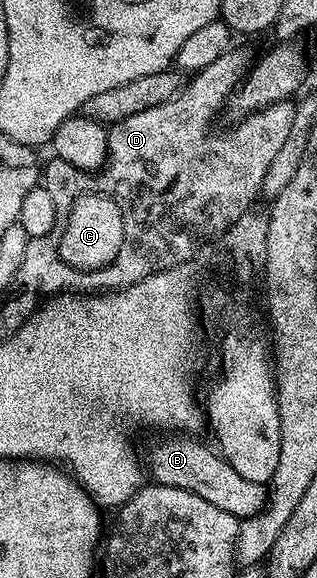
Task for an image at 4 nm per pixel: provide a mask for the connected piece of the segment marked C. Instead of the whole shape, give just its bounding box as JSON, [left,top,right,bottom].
[57,192,123,271]

